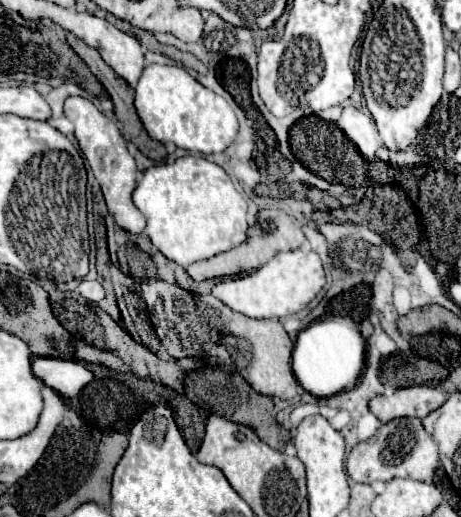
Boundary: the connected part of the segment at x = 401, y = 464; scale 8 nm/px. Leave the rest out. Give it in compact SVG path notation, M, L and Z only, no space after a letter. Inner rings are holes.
M407 417L385 423L375 437L355 445L347 457L347 471L355 483L391 481L397 477L431 483L437 465L439 465L437 443L431 439L431 435L427 435L419 419L407 419Z

